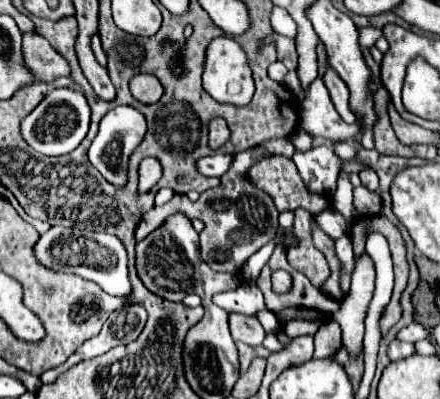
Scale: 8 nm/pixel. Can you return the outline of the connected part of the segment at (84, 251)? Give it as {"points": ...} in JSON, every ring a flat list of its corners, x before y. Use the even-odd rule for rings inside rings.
{"points":[[51,226,45,234,39,236,37,244,33,246,33,254,41,266,55,270,55,272,77,274,87,280,93,280,107,294,127,296,131,292,131,284,127,278,127,254,125,254,119,238,115,238,113,234,87,232,87,230,65,228,65,226]]}

